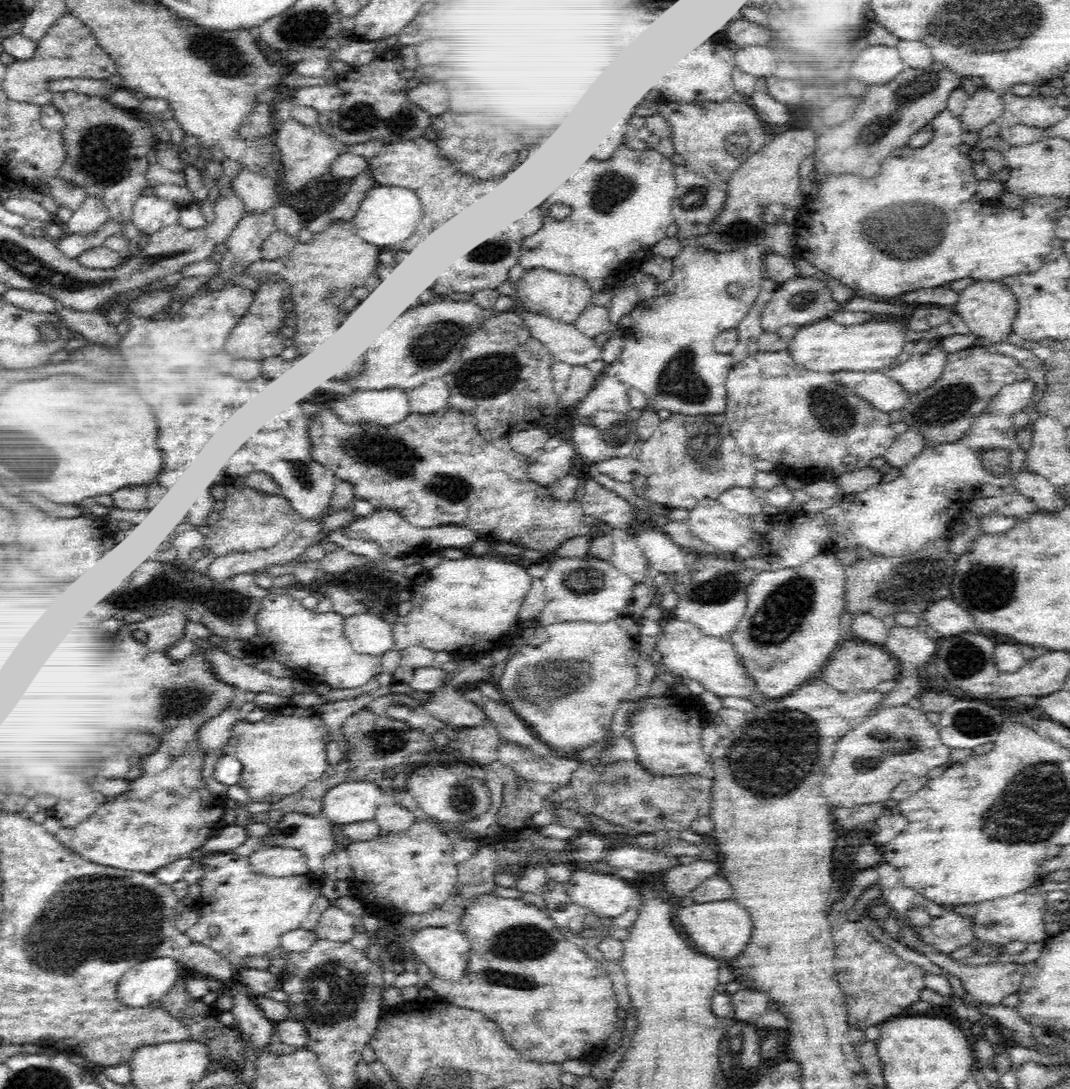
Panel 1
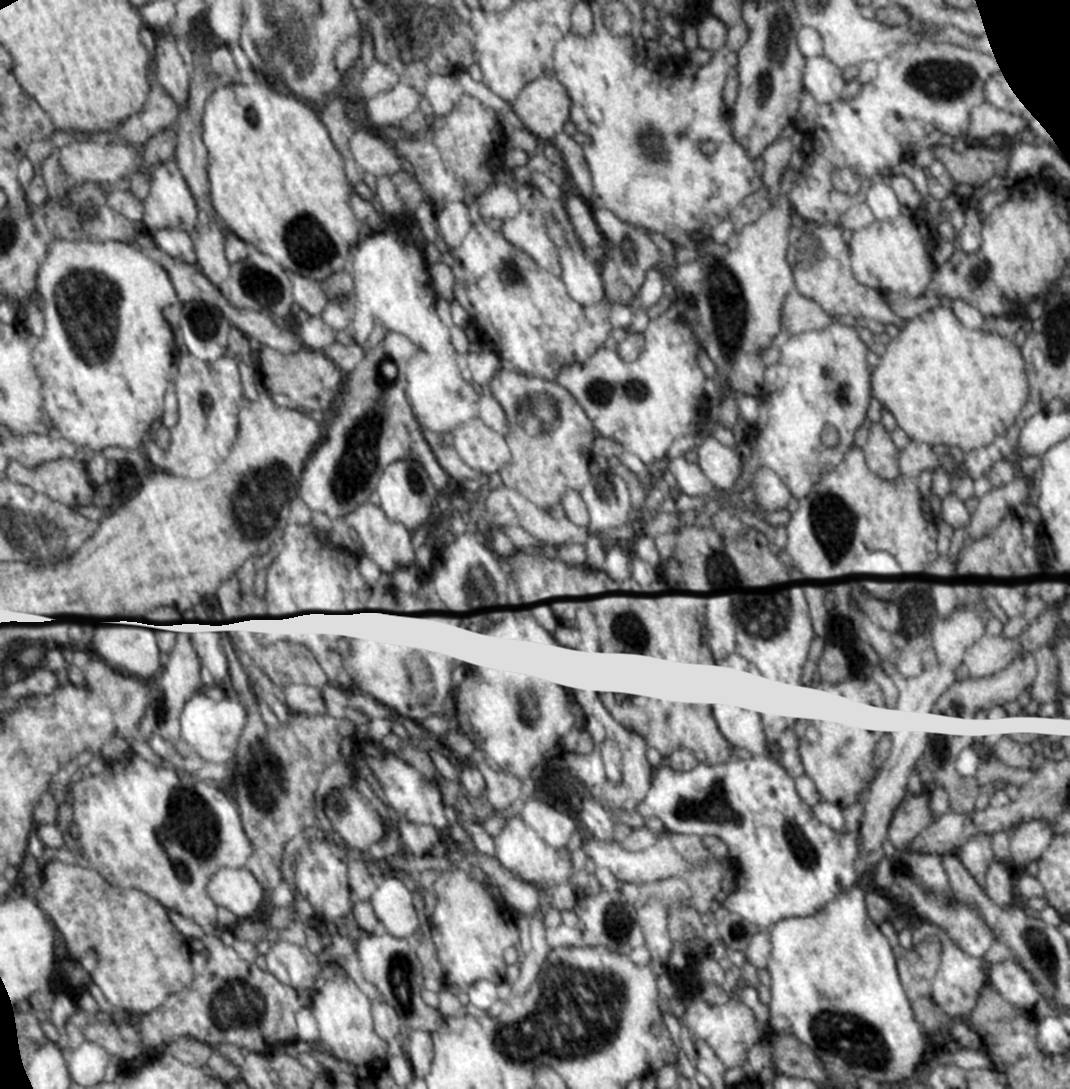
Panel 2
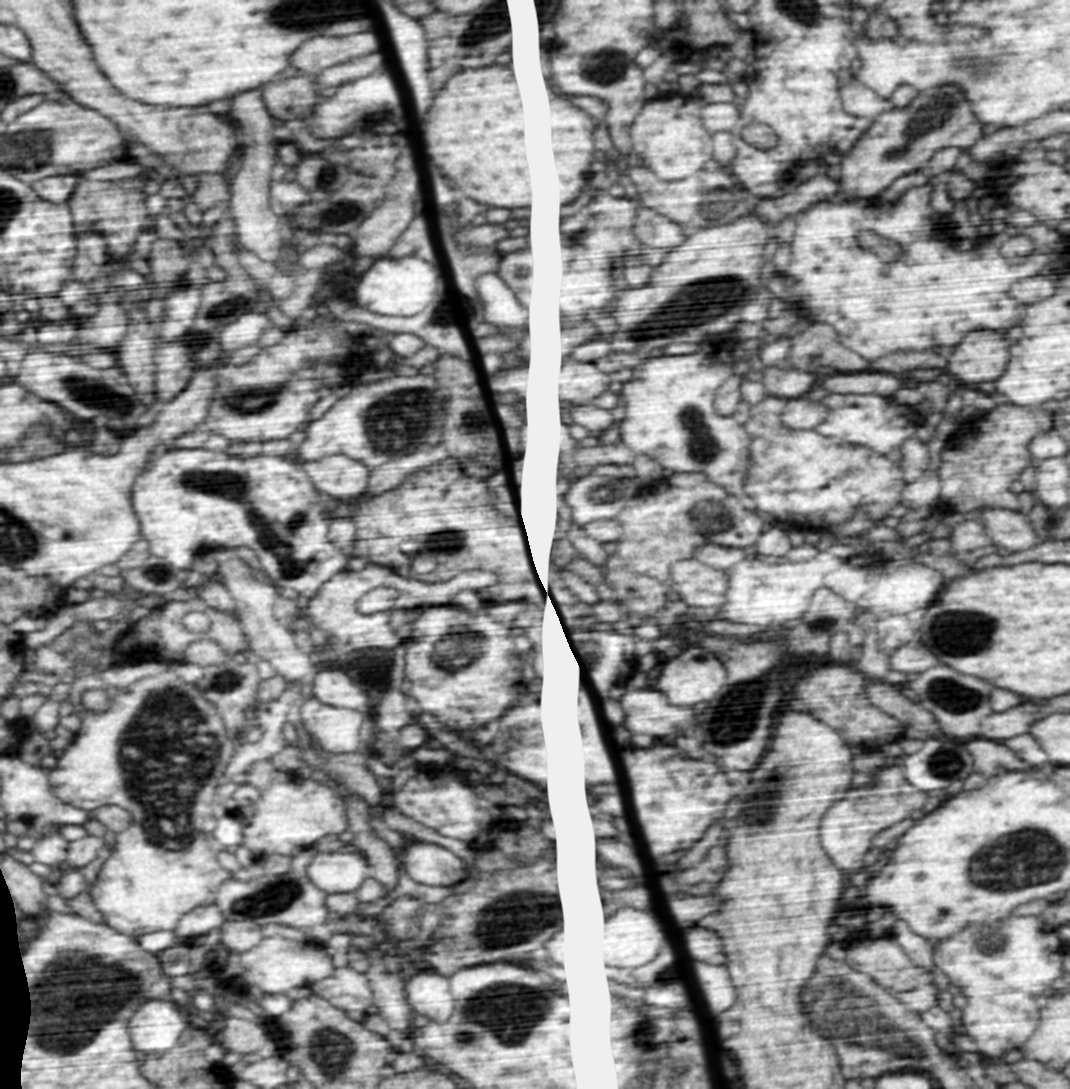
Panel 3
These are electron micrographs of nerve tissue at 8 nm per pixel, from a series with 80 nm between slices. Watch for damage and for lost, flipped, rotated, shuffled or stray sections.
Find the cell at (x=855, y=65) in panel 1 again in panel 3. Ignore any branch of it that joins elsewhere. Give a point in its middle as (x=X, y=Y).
(x=862, y=102)

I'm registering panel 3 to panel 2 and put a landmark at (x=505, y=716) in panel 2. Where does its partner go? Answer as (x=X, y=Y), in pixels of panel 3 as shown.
(x=456, y=678)

